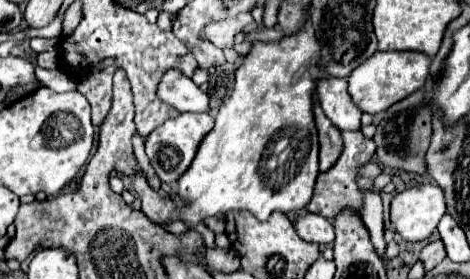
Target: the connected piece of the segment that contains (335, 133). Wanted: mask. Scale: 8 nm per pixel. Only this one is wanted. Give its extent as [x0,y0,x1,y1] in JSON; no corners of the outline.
[313,100,341,172]

